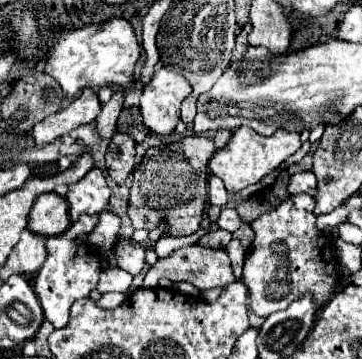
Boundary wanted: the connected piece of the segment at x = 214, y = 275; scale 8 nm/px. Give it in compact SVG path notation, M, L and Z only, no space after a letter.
M200 245L182 247L182 249L174 251L170 257L158 259L156 265L150 267L150 271L146 273L142 287L144 289L156 289L160 277L166 277L174 283L190 283L200 291L214 289L214 287L226 287L228 283L236 281L236 277L232 273L232 267L230 267L230 261L228 261L228 253L224 249L206 249L206 247L200 247Z

